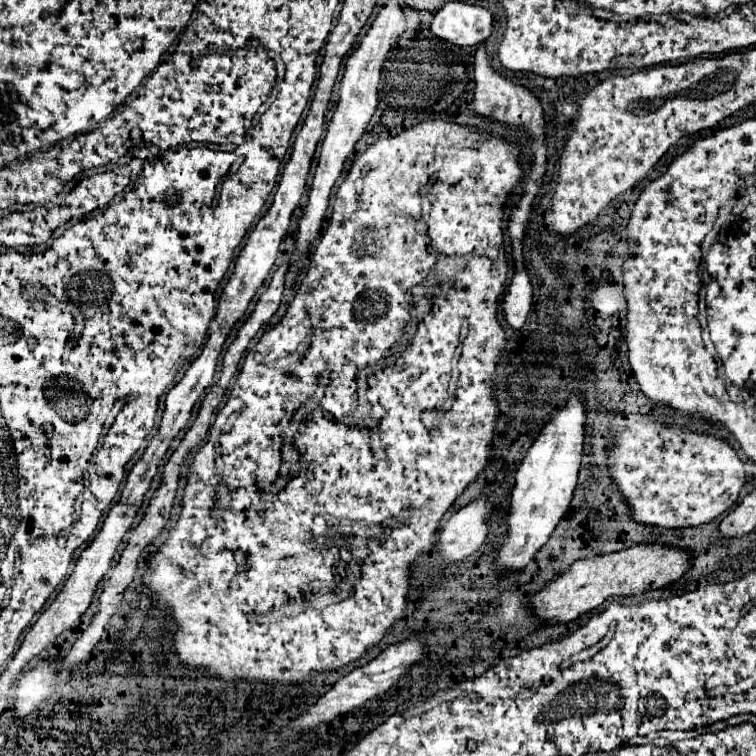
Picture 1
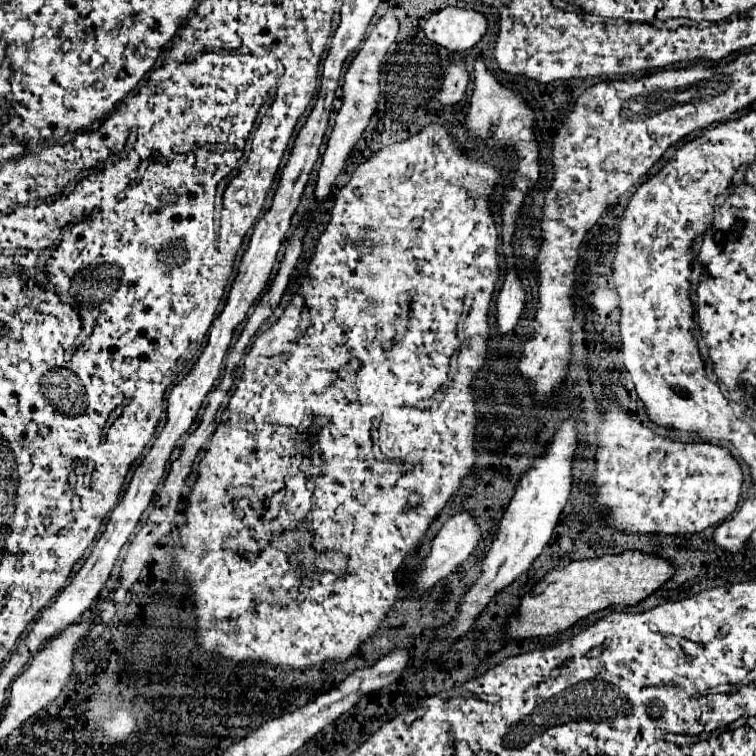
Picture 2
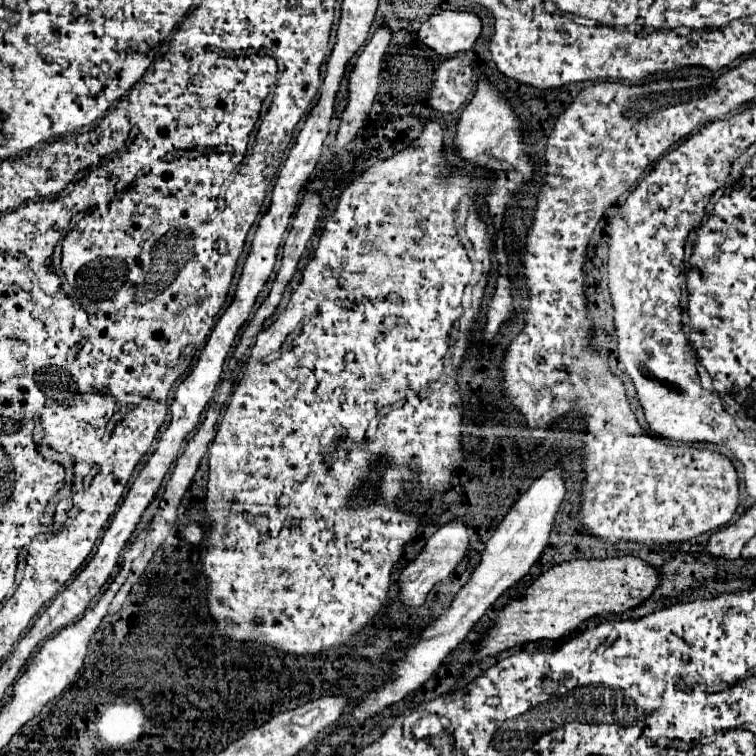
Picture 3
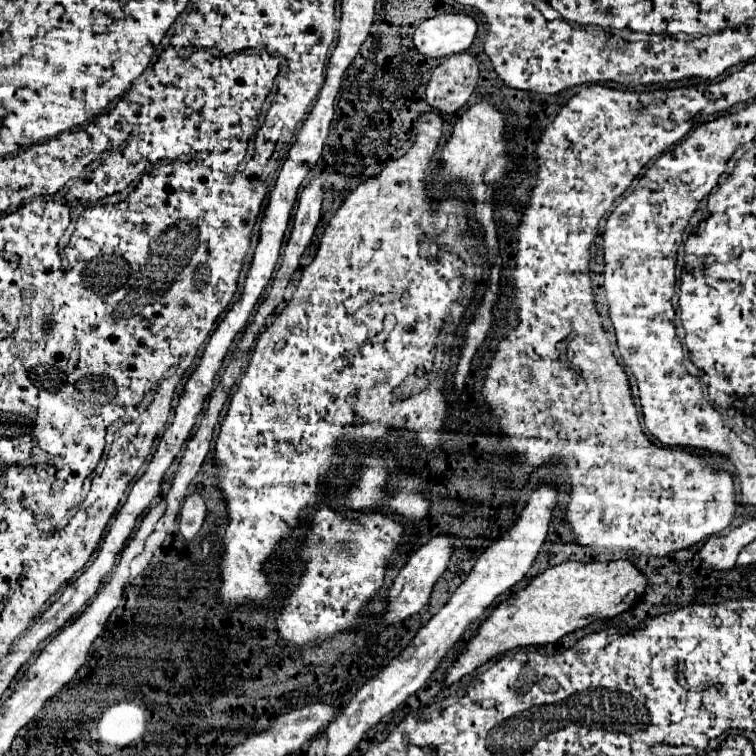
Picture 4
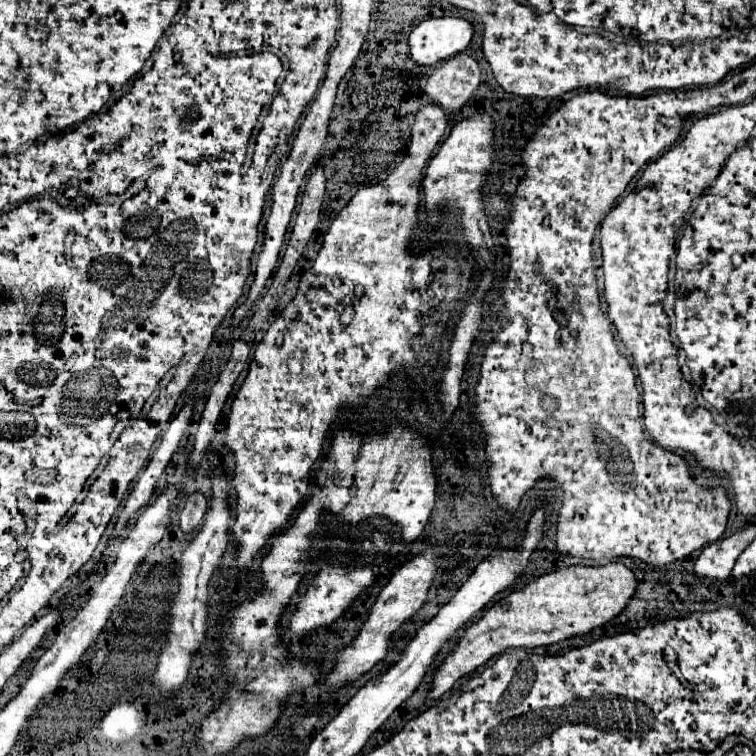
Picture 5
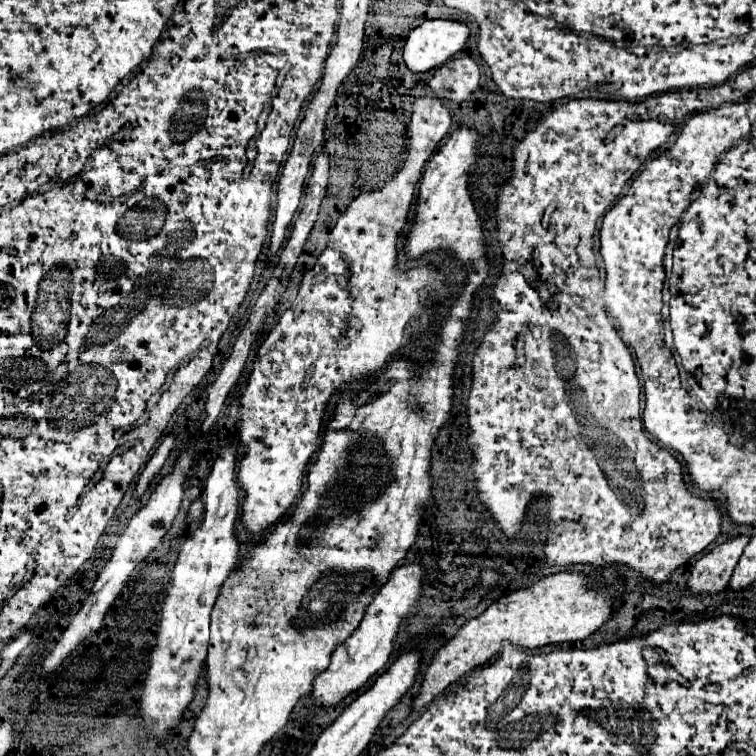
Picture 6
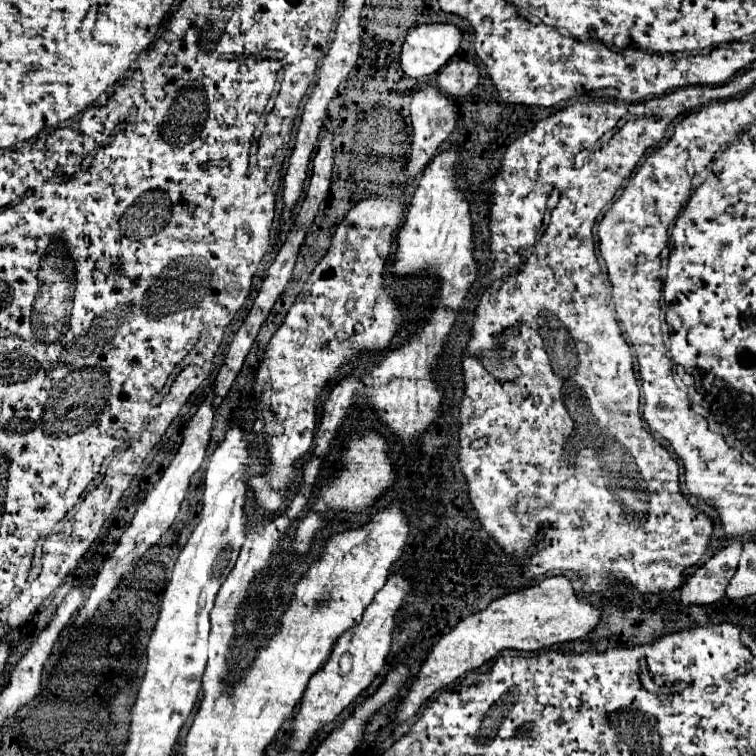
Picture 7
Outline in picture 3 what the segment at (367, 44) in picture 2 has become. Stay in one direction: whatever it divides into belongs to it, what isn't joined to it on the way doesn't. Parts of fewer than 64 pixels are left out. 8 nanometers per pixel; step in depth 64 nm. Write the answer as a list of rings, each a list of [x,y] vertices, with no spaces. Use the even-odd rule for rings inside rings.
[[[382,26],[374,32],[374,36],[370,38],[370,42],[364,46],[364,50],[360,52],[358,60],[356,60],[356,66],[354,70],[350,72],[350,100],[348,100],[348,106],[340,118],[340,128],[338,128],[338,134],[336,134],[336,148],[342,150],[346,144],[350,144],[358,130],[362,128],[368,112],[370,112],[370,106],[378,94],[378,74],[380,74],[380,66],[382,66],[382,56],[390,44],[390,38],[392,38],[392,32],[390,28]]]

